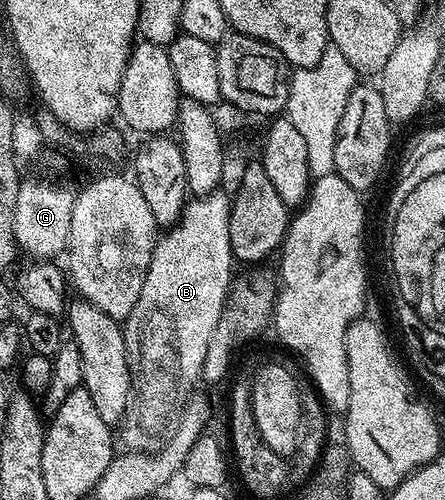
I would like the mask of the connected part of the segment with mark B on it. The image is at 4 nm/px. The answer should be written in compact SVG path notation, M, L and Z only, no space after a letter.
M220 189L212 191L210 195L190 198L186 202L177 218L177 224L158 238L138 300L130 315L123 320L125 356L129 358L131 376L131 398L119 423L119 439L126 443L124 446L128 450L150 452L162 446L179 409L186 406L185 398L188 397L189 390L201 379L207 343L225 307L226 296L231 288L229 278L232 277L235 266L229 228L230 202L230 196Z

